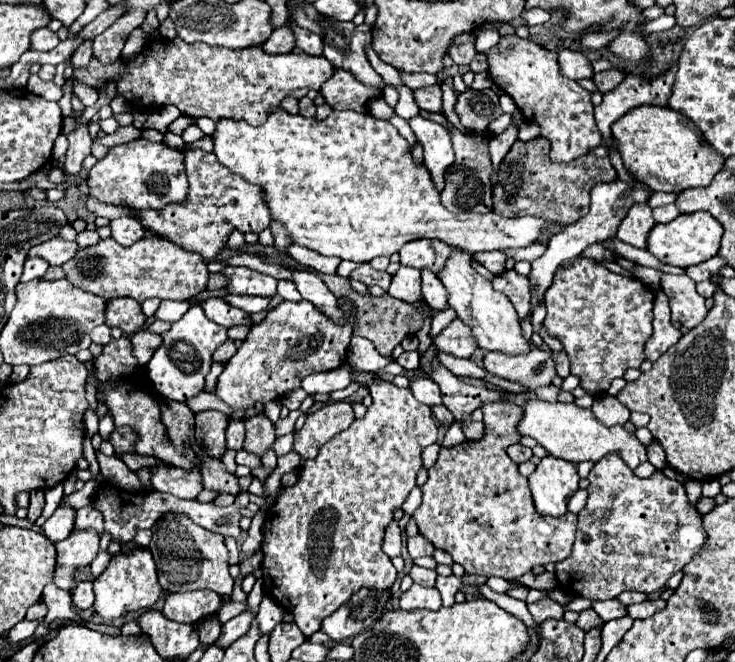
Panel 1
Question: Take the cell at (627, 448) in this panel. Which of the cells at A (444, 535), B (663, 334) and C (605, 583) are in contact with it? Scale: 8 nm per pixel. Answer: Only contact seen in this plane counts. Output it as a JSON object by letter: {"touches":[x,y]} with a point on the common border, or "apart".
{"A":{"touches":[517,423]},"B":"apart","C":{"touches":[620,457]}}

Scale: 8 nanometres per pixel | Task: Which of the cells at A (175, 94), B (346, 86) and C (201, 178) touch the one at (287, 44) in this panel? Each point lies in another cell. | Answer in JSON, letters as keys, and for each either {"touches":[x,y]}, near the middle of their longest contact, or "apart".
{"A":{"touches":[274,54]},"B":"apart","C":"apart"}

